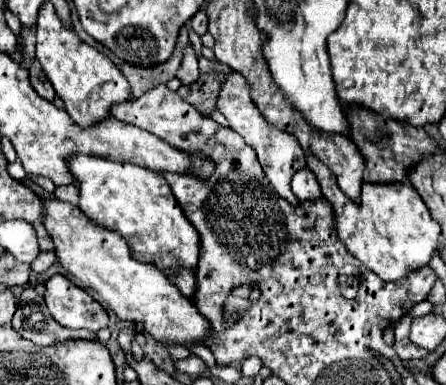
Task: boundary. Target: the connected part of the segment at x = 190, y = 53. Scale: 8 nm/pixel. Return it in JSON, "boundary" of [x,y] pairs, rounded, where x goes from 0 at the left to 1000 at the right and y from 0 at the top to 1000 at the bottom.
{"boundary":[[[415,119],[410,125],[410,156],[406,156],[406,171],[397,182],[397,203],[406,208],[406,218],[433,218],[442,203],[446,203],[446,151],[433,130],[433,119]]]}

